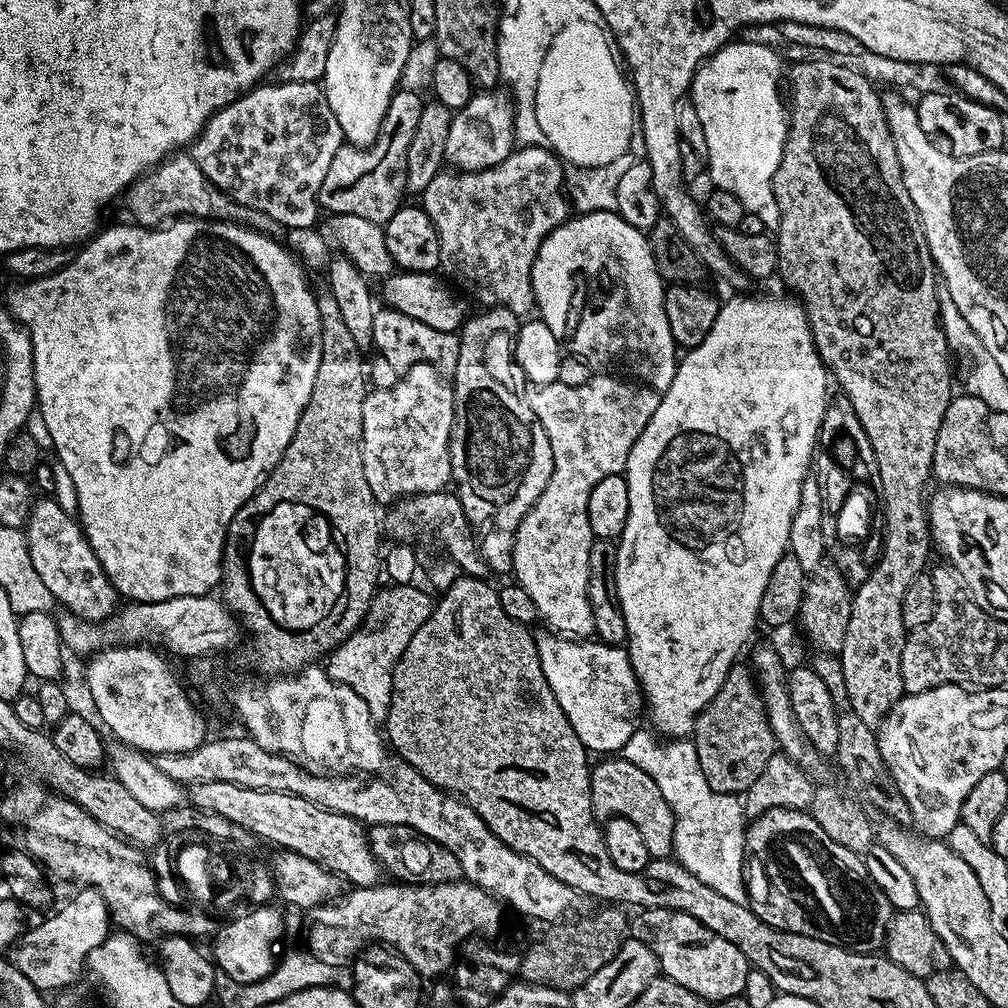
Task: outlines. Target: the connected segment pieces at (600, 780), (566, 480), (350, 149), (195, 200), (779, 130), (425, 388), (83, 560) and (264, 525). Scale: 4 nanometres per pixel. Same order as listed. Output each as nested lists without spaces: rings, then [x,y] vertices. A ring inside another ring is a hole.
[[[608,756],[601,760],[604,761],[597,765],[595,763],[589,771],[591,806],[597,821],[606,822],[613,816],[629,819],[641,831],[650,856],[653,859],[667,859],[674,849],[674,818],[662,790],[658,789],[658,784],[650,774],[623,756]]]
[[[593,374],[586,386],[566,386],[559,382],[542,384],[526,396],[532,413],[538,418],[542,430],[546,430],[546,438],[550,438],[554,470],[550,482],[546,482],[546,490],[542,490],[538,502],[518,526],[512,543],[512,572],[515,583],[520,584],[534,601],[537,617],[545,620],[553,633],[564,637],[588,638],[594,633],[594,614],[590,614],[588,597],[590,546],[594,539],[590,518],[586,514],[590,490],[594,490],[602,478],[621,475],[627,469],[634,442],[638,442],[642,430],[646,430],[650,418],[654,418],[654,410],[660,405],[661,393],[653,388],[627,379],[615,380],[612,376],[615,375]]]
[[[398,90],[390,98],[378,138],[369,148],[341,143],[334,158],[330,158],[326,178],[322,178],[318,204],[323,211],[325,208],[325,213],[357,215],[381,226],[394,217],[402,206],[403,196],[406,196],[406,154],[425,103],[425,97],[419,92]]]
[[[173,154],[167,160],[161,160],[156,167],[139,176],[123,193],[122,201],[128,207],[133,221],[141,228],[159,228],[165,222],[177,218],[193,220],[226,220],[233,224],[242,224],[253,232],[262,232],[265,236],[279,237],[282,226],[274,218],[242,206],[237,200],[231,200],[218,186],[206,178],[206,174],[193,162],[191,155]]]
[[[729,42],[700,65],[692,79],[690,101],[697,112],[718,112],[714,116],[698,116],[706,138],[706,176],[715,187],[726,190],[742,202],[745,212],[762,218],[765,229],[775,230],[780,226],[780,211],[774,198],[772,179],[782,162],[782,150],[788,137],[788,117],[782,99],[782,60],[775,52],[760,45]]]
[[[416,364],[409,372],[403,373],[399,377],[400,380],[393,388],[380,388],[369,391],[364,397],[364,405],[362,406],[362,438],[360,439],[360,449],[362,450],[362,470],[366,470],[366,482],[370,485],[370,494],[374,494],[374,498],[381,505],[388,506],[393,502],[400,502],[405,497],[420,494],[430,494],[431,492],[442,492],[449,487],[448,479],[452,476],[452,427],[458,424],[458,409],[456,406],[456,394],[451,383],[448,384],[444,380],[439,368],[435,368],[432,364]]]
[[[40,498],[33,503],[32,513],[26,525],[28,553],[38,578],[42,578],[53,601],[65,604],[67,611],[87,620],[97,622],[108,619],[117,611],[118,593],[102,570],[90,542],[84,537],[84,529],[69,512],[62,510],[54,498]]]
[[[280,504],[280,508],[274,507],[274,510],[270,510],[270,514],[266,514],[258,521],[254,529],[252,544],[256,552],[252,552],[252,576],[256,576],[256,592],[260,592],[260,600],[268,604],[268,612],[272,612],[272,616],[276,616],[276,620],[280,620],[284,628],[308,628],[308,624],[316,624],[320,616],[328,616],[328,608],[332,608],[332,600],[340,596],[340,584],[344,584],[344,564],[348,564],[348,560],[344,560],[340,552],[348,552],[348,548],[336,548],[333,540],[328,540],[328,532],[332,532],[328,524],[320,524],[320,520],[304,520],[304,508],[292,508],[292,504]]]

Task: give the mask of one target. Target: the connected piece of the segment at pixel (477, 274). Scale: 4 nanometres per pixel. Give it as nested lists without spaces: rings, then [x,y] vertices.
[[[530,146],[522,151],[514,150],[498,166],[481,172],[441,170],[432,179],[430,186],[424,188],[422,207],[430,222],[434,222],[438,230],[440,268],[443,275],[449,281],[457,280],[480,303],[480,306],[505,308],[518,318],[527,317],[534,308],[532,299],[534,258],[544,239],[570,216],[569,201],[561,191],[564,187],[565,165],[555,153],[537,146]]]

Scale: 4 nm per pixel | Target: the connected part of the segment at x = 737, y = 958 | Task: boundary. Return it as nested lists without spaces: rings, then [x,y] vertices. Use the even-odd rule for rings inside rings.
[[[645,908],[637,913],[630,920],[631,939],[646,942],[646,946],[654,950],[660,971],[669,980],[686,986],[686,990],[694,990],[694,994],[703,996],[709,1002],[743,996],[750,965],[746,954],[742,954],[734,942],[726,942],[722,934],[714,934],[714,930],[702,926],[698,918],[690,918],[690,914],[685,912]]]

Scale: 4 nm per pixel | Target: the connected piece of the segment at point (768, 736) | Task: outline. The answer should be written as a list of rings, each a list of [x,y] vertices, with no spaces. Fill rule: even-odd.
[[[747,663],[733,664],[718,694],[714,694],[712,701],[696,717],[694,743],[706,782],[710,782],[715,792],[733,794],[744,794],[754,785],[766,762],[778,752],[764,709],[764,699],[760,697],[755,675]]]

